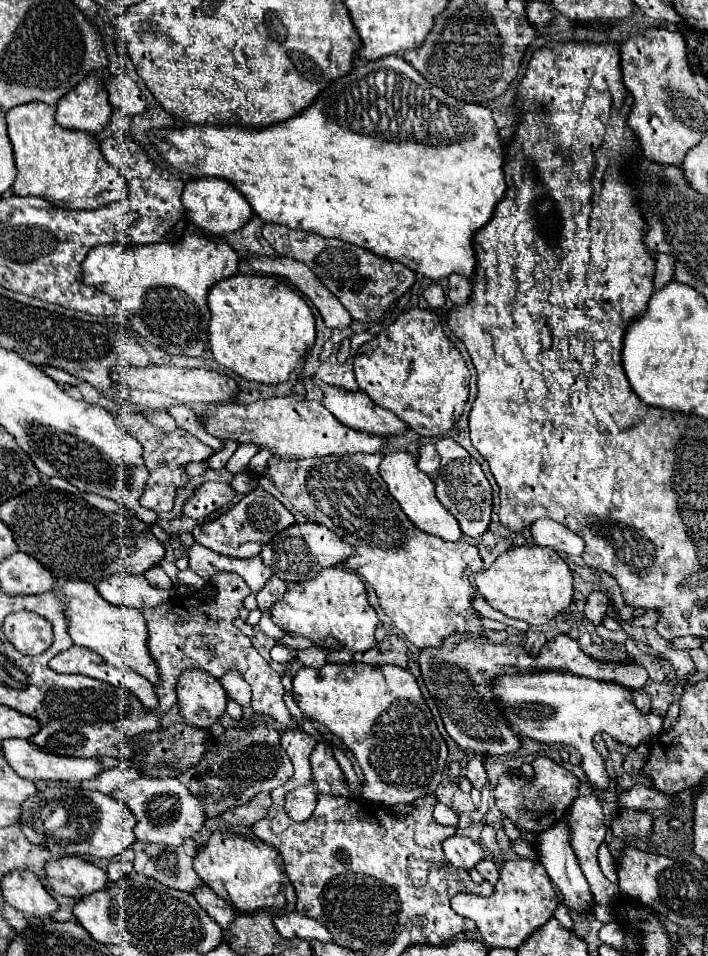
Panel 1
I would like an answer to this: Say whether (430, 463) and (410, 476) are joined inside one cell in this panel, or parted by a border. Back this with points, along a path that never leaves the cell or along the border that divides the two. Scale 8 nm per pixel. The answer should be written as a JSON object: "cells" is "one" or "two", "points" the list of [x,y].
{"cells":"two","points":[[416,457],[418,468],[420,468],[421,473],[425,474],[425,477],[429,478],[429,481],[433,482],[437,501],[440,501],[441,504]]}

